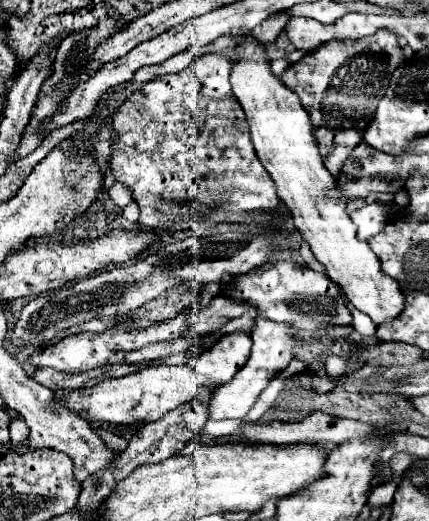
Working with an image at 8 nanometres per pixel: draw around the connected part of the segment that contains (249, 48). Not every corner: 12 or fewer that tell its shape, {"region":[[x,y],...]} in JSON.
{"region":[[238,38],[230,74],[294,226],[376,326],[406,294],[358,240],[298,94]]}

